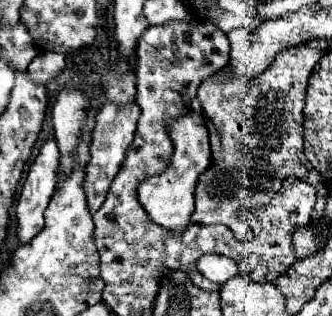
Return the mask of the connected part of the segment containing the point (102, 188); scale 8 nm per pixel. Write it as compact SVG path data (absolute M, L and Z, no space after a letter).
M109 102L103 104L95 116L95 128L91 132L91 146L89 146L91 158L83 168L83 174L85 174L83 192L87 196L87 206L89 206L91 214L95 214L101 208L101 204L105 202L109 186L125 162L125 154L133 142L139 116L141 116L141 108L137 104L117 106L117 104L109 104Z

